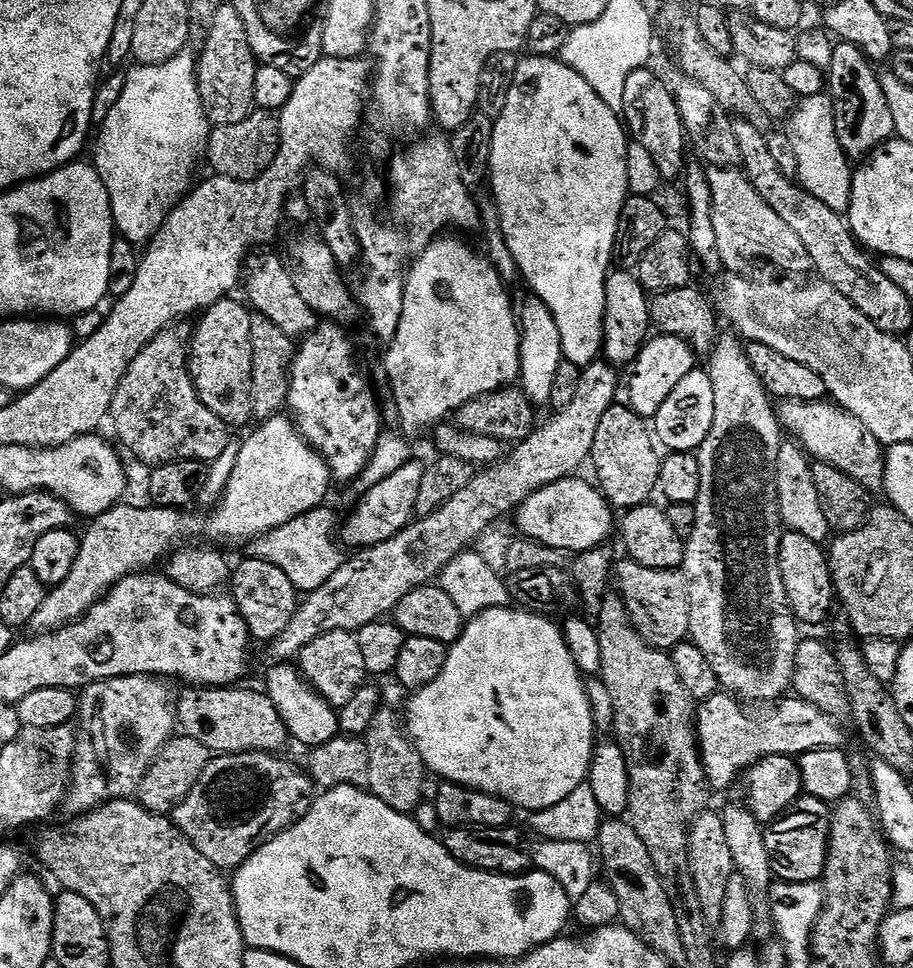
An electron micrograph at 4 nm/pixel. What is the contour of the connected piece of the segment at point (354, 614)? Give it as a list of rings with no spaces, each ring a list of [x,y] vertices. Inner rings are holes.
[[[597,362],[582,369],[578,378],[578,391],[574,393],[574,399],[570,406],[559,409],[553,420],[548,420],[544,425],[529,432],[528,437],[519,441],[516,448],[508,457],[497,459],[487,465],[483,470],[473,475],[472,481],[466,486],[466,490],[458,490],[454,498],[450,498],[441,508],[436,508],[430,515],[416,518],[396,536],[381,544],[357,551],[357,556],[349,555],[338,574],[332,575],[330,582],[318,586],[318,590],[307,593],[297,603],[294,618],[290,618],[290,626],[276,640],[271,641],[273,661],[292,662],[299,657],[300,652],[310,642],[314,642],[322,634],[330,631],[348,631],[357,633],[362,626],[370,622],[387,617],[395,613],[398,602],[410,594],[410,590],[431,585],[440,576],[443,569],[457,555],[473,547],[475,540],[491,526],[495,520],[500,520],[504,515],[515,513],[530,494],[542,490],[559,480],[567,480],[580,467],[589,463],[594,446],[594,438],[598,431],[598,424],[602,414],[606,413],[611,406],[617,403],[616,391],[621,391],[622,380],[616,377],[617,369],[607,362]]]

